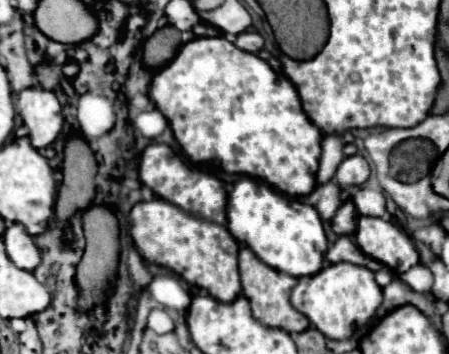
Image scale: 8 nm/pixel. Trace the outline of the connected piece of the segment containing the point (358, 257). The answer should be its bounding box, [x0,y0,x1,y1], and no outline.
[323,236,369,266]

